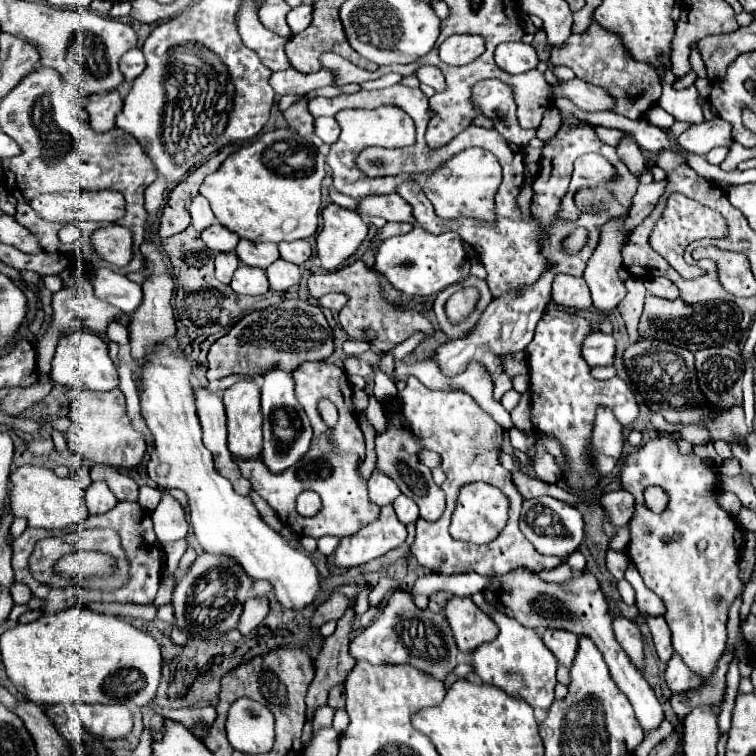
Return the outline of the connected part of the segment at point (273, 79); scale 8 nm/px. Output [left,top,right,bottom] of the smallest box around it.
[270,68,332,96]

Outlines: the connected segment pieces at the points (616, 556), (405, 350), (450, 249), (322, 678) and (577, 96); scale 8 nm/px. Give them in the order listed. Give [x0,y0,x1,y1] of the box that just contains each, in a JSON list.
[[606,549,628,581],[388,332,424,360],[374,226,470,296],[306,606,356,720],[552,78,614,112]]

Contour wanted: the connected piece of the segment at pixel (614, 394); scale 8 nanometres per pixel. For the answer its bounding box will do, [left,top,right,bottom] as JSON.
[526,310,638,490]

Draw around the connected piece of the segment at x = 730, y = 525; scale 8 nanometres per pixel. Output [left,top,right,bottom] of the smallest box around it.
[620,438,744,678]

